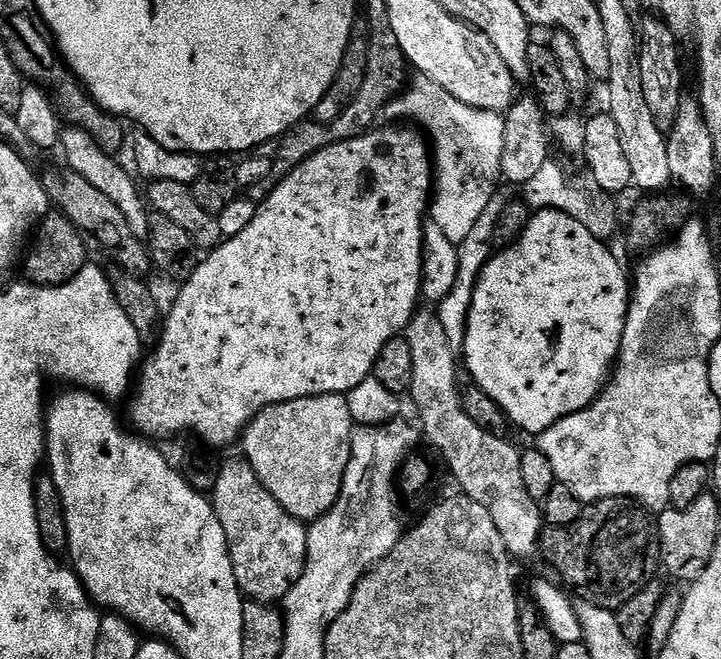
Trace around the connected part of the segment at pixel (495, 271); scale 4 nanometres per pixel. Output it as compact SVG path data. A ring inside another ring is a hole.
M540 210L528 221L515 244L507 245L503 250L497 251L492 259L484 265L480 274L480 281L476 283L476 293L472 295L472 307L468 310L468 318L464 326L462 345L464 344L464 356L462 352L462 368L472 375L471 383L481 388L491 400L504 411L513 425L516 424L524 432L539 434L554 426L562 418L566 418L575 412L581 412L596 401L602 389L610 379L610 373L620 354L620 343L628 317L630 303L630 276L624 273L622 265L616 261L616 256L607 248L605 241L599 236L590 234L582 222L570 218L565 212L553 212Z

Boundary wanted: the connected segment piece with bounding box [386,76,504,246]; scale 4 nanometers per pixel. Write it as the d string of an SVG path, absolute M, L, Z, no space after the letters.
M425 76L416 78L412 89L406 92L389 100L386 111L392 116L417 120L426 133L434 149L434 199L430 204L430 220L450 242L459 246L466 234L474 230L474 222L482 218L492 195L498 191L499 184L496 183L501 183L504 116L458 102L454 94L446 94L442 86L430 82Z

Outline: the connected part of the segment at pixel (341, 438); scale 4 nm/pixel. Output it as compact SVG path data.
M331 392L310 398L298 398L290 402L263 408L252 418L242 433L243 459L254 470L262 486L296 520L311 522L324 516L340 500L344 488L344 475L352 460L352 429L354 423L348 406L347 395Z

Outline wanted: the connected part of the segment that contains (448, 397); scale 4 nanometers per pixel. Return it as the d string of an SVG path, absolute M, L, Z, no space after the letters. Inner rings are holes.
M424 310L412 317L404 331L413 355L408 394L412 396L419 427L425 441L428 440L442 456L460 486L459 491L489 511L509 555L517 559L530 556L537 551L544 530L541 505L525 487L521 451L506 442L505 437L482 430L464 411L462 390L456 380L460 374L458 356L452 350L448 331L447 325L436 315Z

